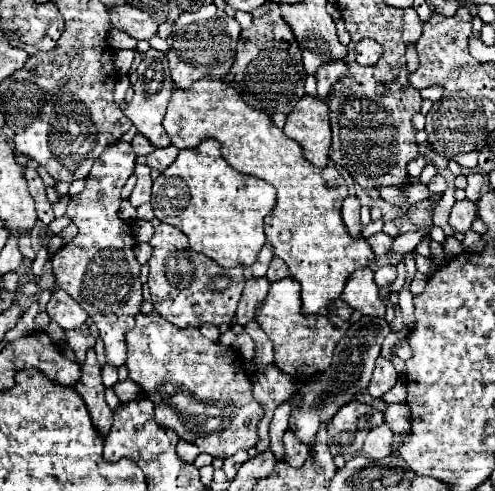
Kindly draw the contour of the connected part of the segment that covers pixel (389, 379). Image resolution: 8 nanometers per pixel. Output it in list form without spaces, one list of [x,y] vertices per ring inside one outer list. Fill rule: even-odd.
[[[379,356],[375,372],[373,372],[373,378],[371,378],[371,384],[367,388],[369,394],[375,396],[375,398],[381,398],[395,382],[397,382],[397,372],[395,372],[393,364],[387,358]]]

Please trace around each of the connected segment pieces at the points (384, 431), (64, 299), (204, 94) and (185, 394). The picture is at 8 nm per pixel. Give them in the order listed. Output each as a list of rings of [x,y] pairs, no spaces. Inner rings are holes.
[[[381,424],[379,428],[373,428],[367,434],[367,440],[363,444],[363,454],[371,460],[379,460],[389,456],[391,452],[391,430],[387,428],[387,424]]]
[[[57,288],[51,294],[51,300],[47,304],[47,314],[65,330],[79,328],[87,320],[87,312],[63,288]]]
[[[199,80],[189,90],[173,88],[173,96],[171,96],[169,106],[167,106],[163,128],[169,134],[171,144],[177,148],[195,148],[203,138],[219,140],[221,142],[221,154],[231,168],[235,168],[237,172],[261,178],[261,180],[265,180],[277,188],[277,204],[275,204],[271,216],[267,216],[265,234],[267,234],[267,240],[275,248],[275,256],[285,260],[285,264],[291,270],[291,278],[301,284],[301,302],[303,302],[303,314],[305,316],[329,314],[331,304],[337,298],[341,298],[341,292],[343,292],[349,276],[357,270],[371,268],[371,264],[375,264],[377,256],[373,254],[367,238],[363,238],[363,236],[353,238],[347,232],[347,226],[343,224],[341,204],[349,192],[347,192],[347,184],[345,184],[343,176],[337,172],[337,168],[313,166],[305,158],[299,142],[285,136],[285,132],[279,126],[275,126],[271,116],[267,116],[265,112],[261,112],[257,108],[251,108],[243,100],[243,96],[233,86],[229,86],[227,82],[223,82],[223,80]]]
[[[157,312],[135,316],[135,330],[127,332],[127,368],[129,378],[139,382],[145,396],[155,404],[155,418],[165,428],[173,428],[181,440],[197,444],[201,452],[213,458],[231,458],[237,450],[247,450],[259,442],[257,424],[263,418],[261,404],[251,394],[251,382],[241,370],[233,348],[207,340],[199,328],[177,328]]]

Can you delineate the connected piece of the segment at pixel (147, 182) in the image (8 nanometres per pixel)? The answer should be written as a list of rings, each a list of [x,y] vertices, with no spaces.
[[[137,164],[135,174],[137,174],[137,184],[135,184],[135,188],[133,188],[131,196],[129,196],[129,202],[137,208],[137,206],[151,200],[151,184],[153,184],[153,180],[151,180],[151,168],[147,164]]]

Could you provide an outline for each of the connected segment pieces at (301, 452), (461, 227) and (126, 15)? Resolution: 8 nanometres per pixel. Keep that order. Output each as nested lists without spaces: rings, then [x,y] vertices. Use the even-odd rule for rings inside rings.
[[[291,430],[285,432],[283,444],[285,444],[285,462],[293,468],[301,468],[309,456],[307,444],[303,444],[301,440],[295,440],[295,436],[291,436]]]
[[[465,198],[461,202],[455,202],[451,216],[449,216],[449,224],[457,232],[467,232],[471,228],[473,218],[475,218],[475,202]]]
[[[115,6],[109,10],[111,26],[127,32],[135,40],[151,40],[157,36],[157,22],[141,8],[135,6]]]

